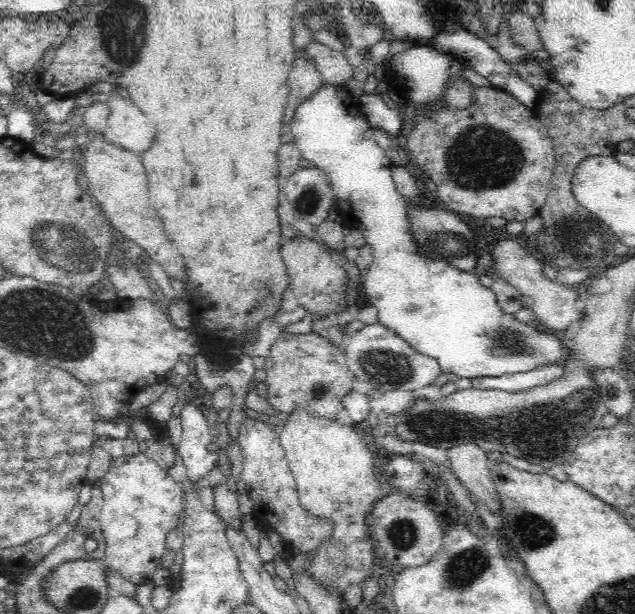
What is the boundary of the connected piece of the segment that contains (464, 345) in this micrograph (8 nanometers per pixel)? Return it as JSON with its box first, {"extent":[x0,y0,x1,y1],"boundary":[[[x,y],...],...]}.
{"extent":[289,84,572,378],"boundary":[[[322,84],[320,88],[318,88],[318,91],[296,110],[294,117],[292,118],[293,122],[289,123],[289,129],[294,135],[294,144],[301,153],[302,159],[312,162],[313,167],[324,171],[324,174],[328,177],[335,196],[335,206],[342,213],[345,225],[358,230],[373,250],[373,262],[366,271],[362,273],[360,286],[362,287],[362,298],[364,299],[364,302],[374,306],[374,308],[378,310],[377,317],[379,323],[383,324],[386,328],[393,330],[400,338],[403,338],[414,350],[416,350],[416,352],[435,358],[440,364],[442,373],[452,373],[458,376],[458,378],[498,377],[506,374],[529,372],[530,370],[535,370],[545,365],[564,366],[564,362],[566,362],[568,358],[572,358],[572,353],[570,353],[571,345],[562,343],[562,340],[554,336],[553,333],[551,334],[544,330],[539,330],[533,325],[530,325],[530,323],[519,322],[513,314],[500,311],[498,299],[496,299],[496,295],[494,295],[492,289],[484,287],[480,283],[479,277],[474,275],[474,273],[460,270],[458,267],[446,263],[446,261],[439,261],[432,257],[426,257],[420,253],[416,253],[416,245],[414,244],[414,238],[410,231],[409,218],[407,216],[409,207],[402,196],[398,194],[396,185],[394,184],[392,162],[386,158],[384,150],[380,150],[380,146],[376,144],[376,140],[374,140],[374,136],[372,136],[372,126],[368,124],[368,120],[366,120],[364,114],[360,112],[360,108],[361,106],[358,98],[351,95],[345,87]]]}

